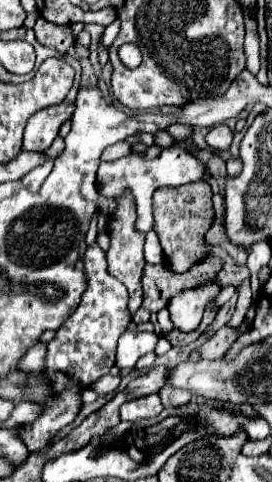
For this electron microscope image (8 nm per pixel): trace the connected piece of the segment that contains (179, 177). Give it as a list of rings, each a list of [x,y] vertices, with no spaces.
[[[177,147],[163,149],[159,157],[147,159],[145,153],[141,151],[131,151],[127,157],[111,161],[111,163],[101,163],[97,171],[97,185],[99,193],[103,197],[119,197],[125,189],[133,191],[135,203],[137,203],[137,231],[147,233],[153,227],[153,215],[151,215],[151,195],[157,187],[163,185],[185,185],[191,181],[201,181],[205,177],[207,169],[205,165],[191,153],[185,153]]]

